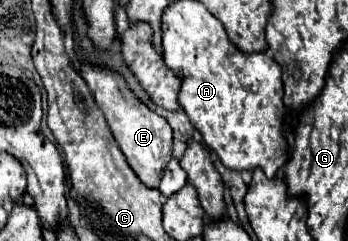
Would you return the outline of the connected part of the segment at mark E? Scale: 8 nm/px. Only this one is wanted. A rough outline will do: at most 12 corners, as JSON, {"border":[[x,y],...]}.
{"border":[[82,65],[128,165],[150,189],[172,159],[168,121],[108,69]]}

